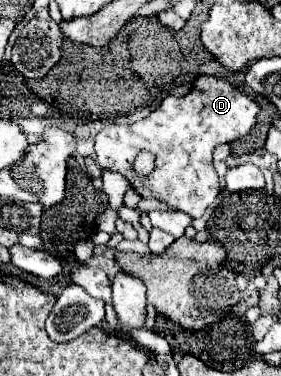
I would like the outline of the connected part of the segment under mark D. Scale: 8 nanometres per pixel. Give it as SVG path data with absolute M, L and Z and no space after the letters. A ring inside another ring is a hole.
M200 76L186 96L164 98L144 120L128 126L114 124L106 134L102 128L94 140L96 162L102 170L120 172L140 196L156 198L172 210L182 210L192 218L200 218L220 192L218 174L212 166L214 148L246 136L256 124L258 110L260 106L254 100L226 80ZM140 150L148 150L156 156L156 168L150 176L138 176L132 170L132 162Z

